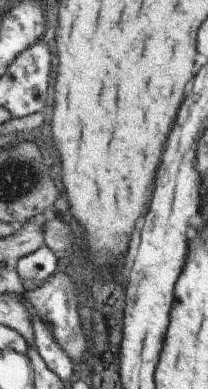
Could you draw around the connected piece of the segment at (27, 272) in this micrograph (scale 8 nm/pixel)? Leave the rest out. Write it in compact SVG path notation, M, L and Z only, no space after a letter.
M45 242L39 250L18 260L16 271L22 281L44 281L56 271L58 256L59 253Z

